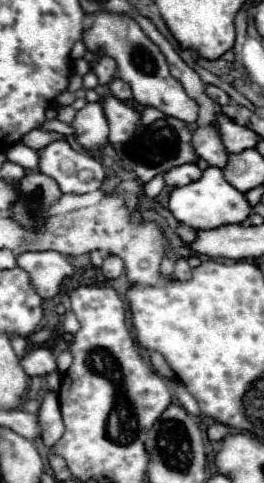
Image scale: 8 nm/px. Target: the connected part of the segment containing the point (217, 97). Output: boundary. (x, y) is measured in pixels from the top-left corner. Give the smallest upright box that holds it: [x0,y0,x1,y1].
[205,86,231,106]

